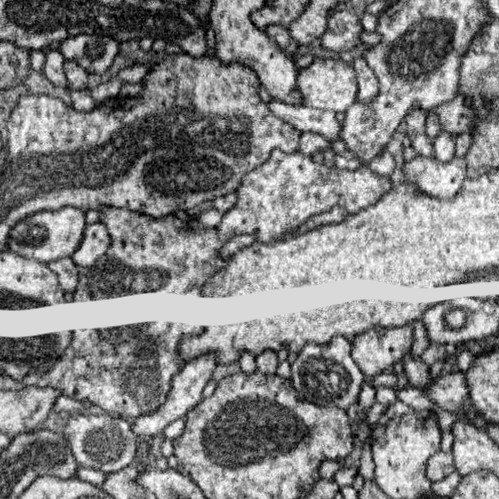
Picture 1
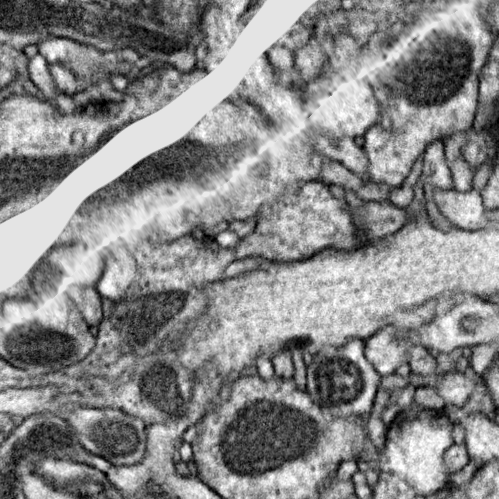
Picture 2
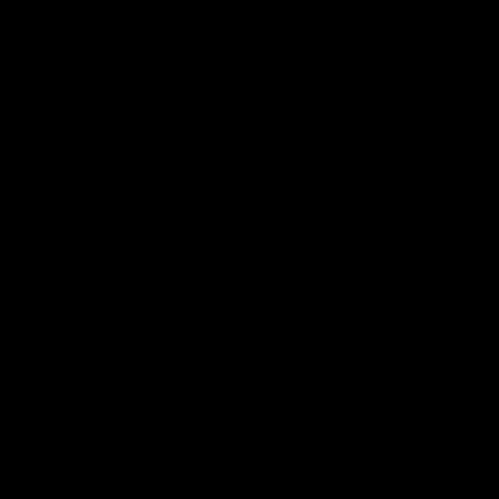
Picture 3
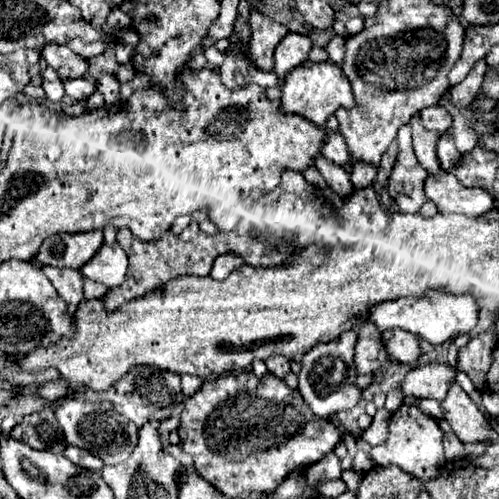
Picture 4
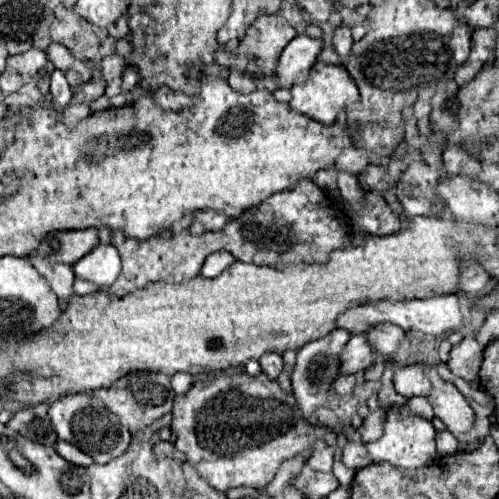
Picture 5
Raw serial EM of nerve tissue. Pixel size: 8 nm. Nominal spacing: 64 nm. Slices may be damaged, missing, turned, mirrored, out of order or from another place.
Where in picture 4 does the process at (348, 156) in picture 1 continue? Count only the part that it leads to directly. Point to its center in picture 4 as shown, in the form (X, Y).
(361, 174)

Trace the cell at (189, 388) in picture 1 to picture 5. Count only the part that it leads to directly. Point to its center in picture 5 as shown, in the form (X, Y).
(133, 497)

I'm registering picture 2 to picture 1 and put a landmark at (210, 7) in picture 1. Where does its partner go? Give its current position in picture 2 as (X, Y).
(200, 22)

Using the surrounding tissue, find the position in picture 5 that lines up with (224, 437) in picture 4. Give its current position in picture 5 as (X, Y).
(216, 434)

